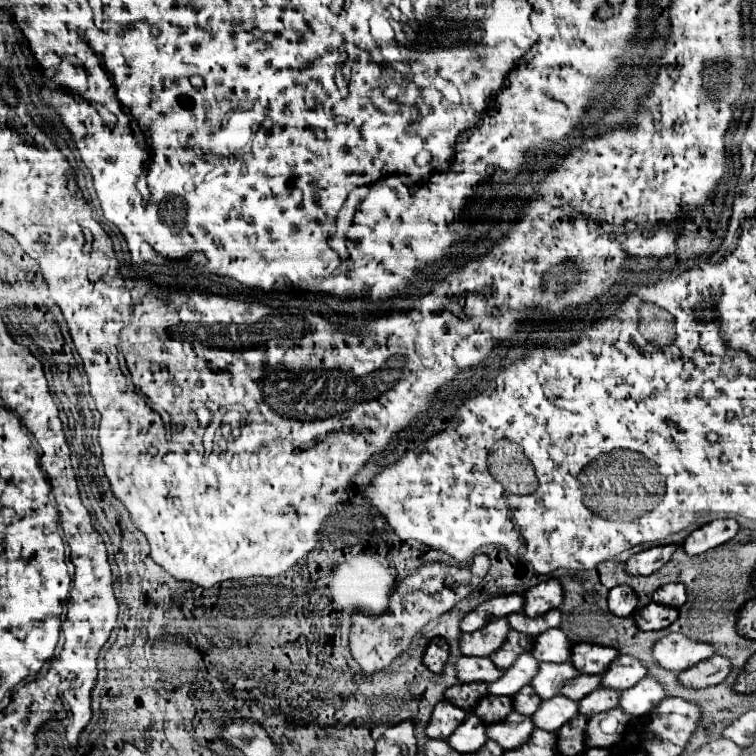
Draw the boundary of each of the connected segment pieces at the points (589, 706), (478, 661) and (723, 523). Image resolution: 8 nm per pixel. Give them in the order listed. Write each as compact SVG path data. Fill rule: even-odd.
M594 689L582 701L578 701L578 713L584 717L592 717L596 713L604 713L618 705L620 691L614 689Z
M460 657L456 661L456 673L460 683L492 683L502 675L502 671L488 657Z
M716 519L696 531L692 531L686 541L682 543L682 549L688 555L700 555L712 547L718 547L726 541L730 541L738 533L738 523L734 519Z

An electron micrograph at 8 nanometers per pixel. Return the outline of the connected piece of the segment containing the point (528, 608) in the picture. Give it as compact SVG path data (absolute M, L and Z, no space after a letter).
M548 579L548 581L542 581L538 583L536 587L530 587L526 593L526 605L522 607L522 611L528 615L528 617L538 617L550 609L556 609L560 607L562 603L562 587L556 579Z

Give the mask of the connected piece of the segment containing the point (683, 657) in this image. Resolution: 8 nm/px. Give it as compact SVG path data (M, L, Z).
M668 633L668 635L660 637L652 649L652 657L654 657L656 665L660 665L662 669L668 669L668 671L676 671L676 673L680 673L712 655L714 655L712 645L692 641L680 633Z

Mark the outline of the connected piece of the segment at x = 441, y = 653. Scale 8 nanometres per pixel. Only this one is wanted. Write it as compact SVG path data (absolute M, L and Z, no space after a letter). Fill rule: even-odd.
M434 637L434 639L428 643L428 647L426 647L424 655L422 655L422 663L424 663L430 671L440 673L446 659L448 659L448 643L442 641L440 637Z

